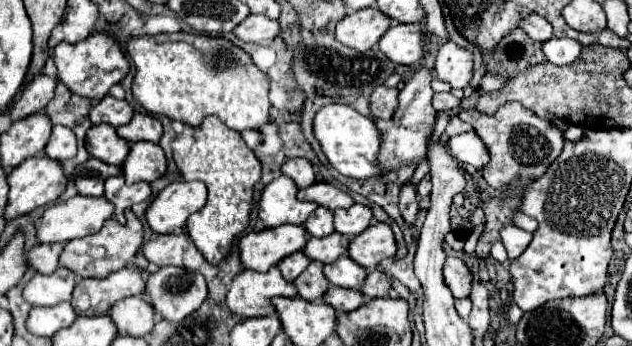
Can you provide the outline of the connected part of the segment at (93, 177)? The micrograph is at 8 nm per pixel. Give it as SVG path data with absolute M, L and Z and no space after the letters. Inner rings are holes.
M88 158L86 162L74 168L74 184L78 194L82 196L102 196L106 178L120 176L120 174L122 174L122 168L104 164L102 160L96 160L96 158Z

